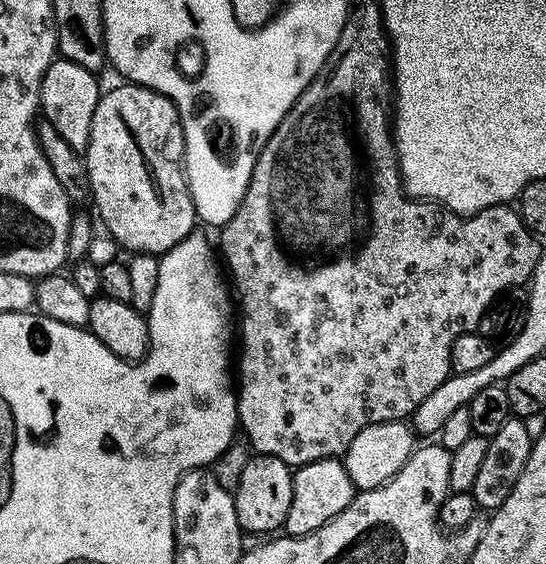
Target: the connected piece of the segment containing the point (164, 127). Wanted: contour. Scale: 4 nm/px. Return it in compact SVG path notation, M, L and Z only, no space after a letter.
M120 83L120 86L117 89L112 89L103 94L100 98L100 102L98 103L98 107L94 107L94 119L90 123L90 139L88 140L88 147L86 152L83 154L84 164L88 166L88 182L90 183L90 187L92 188L92 195L90 198L91 204L96 204L96 213L95 216L98 218L100 216L100 221L105 225L107 236L113 237L117 243L117 246L121 250L128 249L127 252L129 254L133 253L150 253L153 255L163 255L170 252L171 249L174 248L178 243L182 243L182 239L186 239L187 237L193 236L194 230L192 229L195 225L198 225L198 218L196 215L196 208L194 207L194 203L192 202L192 196L190 195L190 191L188 190L188 179L184 175L184 166L182 164L184 159L184 151L182 148L182 126L180 124L180 113L176 109L176 104L173 103L169 97L163 97L162 94L154 92L152 89L145 89L142 85L133 85L131 83Z

